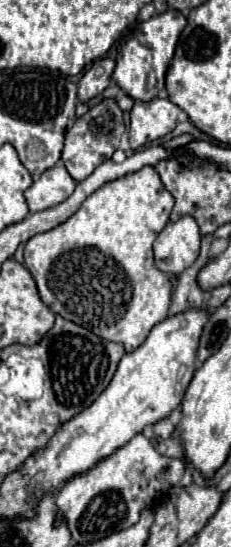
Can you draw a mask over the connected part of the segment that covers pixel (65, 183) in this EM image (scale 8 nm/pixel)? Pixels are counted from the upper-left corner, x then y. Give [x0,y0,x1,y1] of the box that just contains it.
[25,164,77,212]

